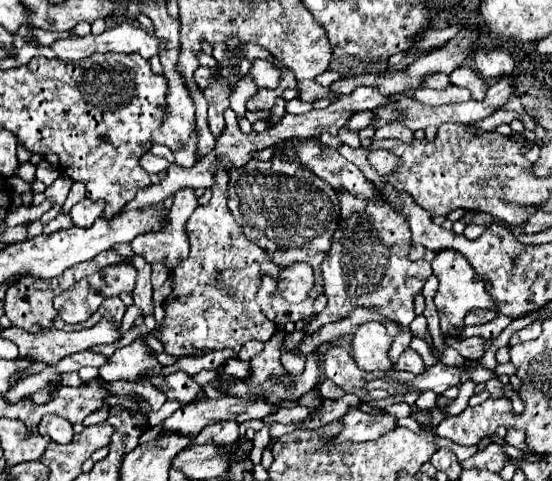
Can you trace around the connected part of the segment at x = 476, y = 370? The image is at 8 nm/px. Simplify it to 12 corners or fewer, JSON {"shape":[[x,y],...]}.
{"shape":[[466,361],[462,381],[488,381],[496,377],[492,369],[486,369],[480,361]]}

